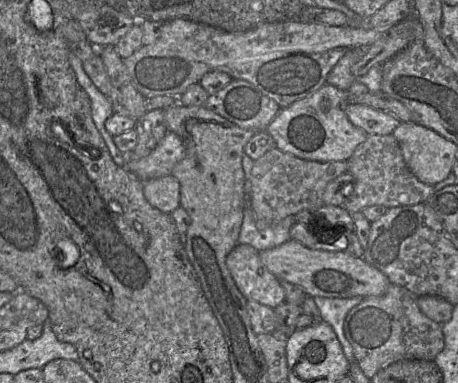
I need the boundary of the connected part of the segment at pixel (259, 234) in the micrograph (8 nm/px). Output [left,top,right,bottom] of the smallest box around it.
[239,206,295,252]

